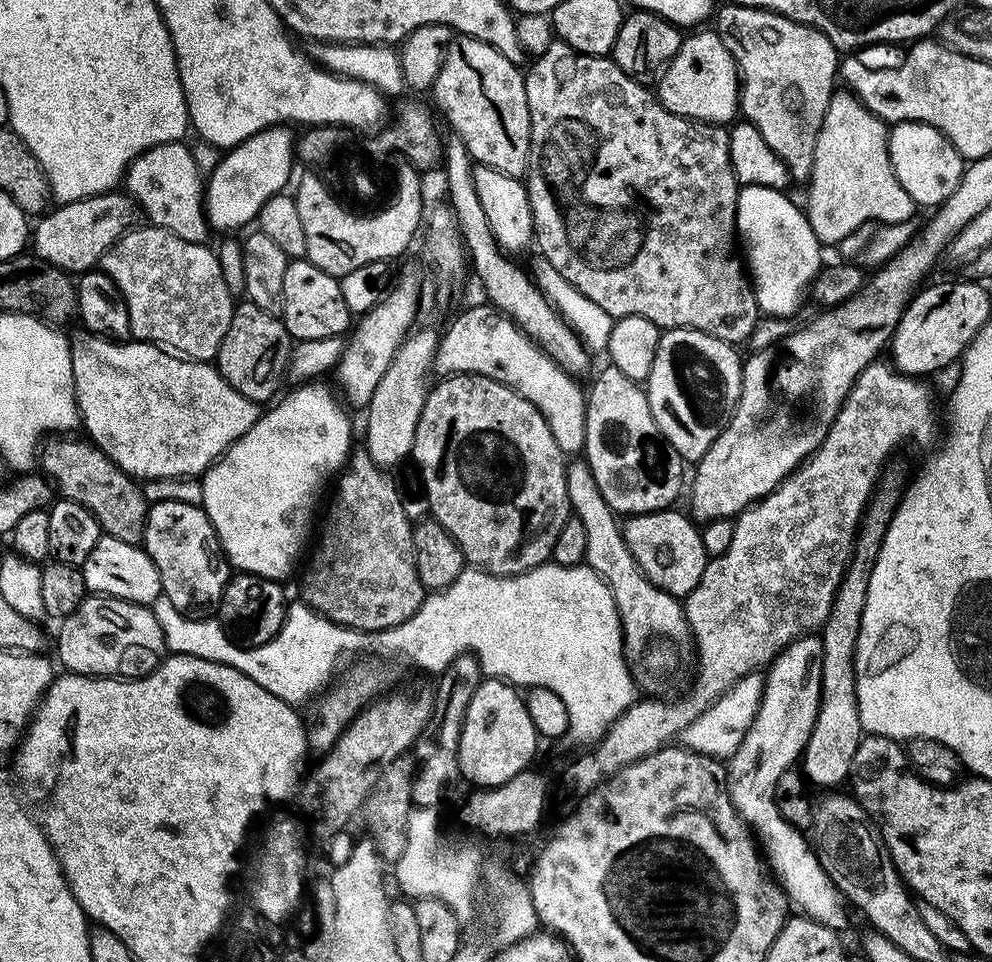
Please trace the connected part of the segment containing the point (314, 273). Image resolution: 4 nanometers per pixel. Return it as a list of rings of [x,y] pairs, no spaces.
[[[306,258],[289,259],[286,279],[282,282],[282,294],[282,319],[293,341],[344,336],[353,323],[354,313],[342,299],[339,279],[326,274],[326,270],[318,270],[318,266]]]

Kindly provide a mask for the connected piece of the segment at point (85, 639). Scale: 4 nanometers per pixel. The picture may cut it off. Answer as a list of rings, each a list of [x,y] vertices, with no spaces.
[[[85,595],[77,609],[65,617],[59,626],[56,652],[68,667],[65,669],[77,676],[132,678],[147,673],[154,661],[166,652],[162,626],[158,626],[158,618],[151,607],[132,604],[129,600]]]

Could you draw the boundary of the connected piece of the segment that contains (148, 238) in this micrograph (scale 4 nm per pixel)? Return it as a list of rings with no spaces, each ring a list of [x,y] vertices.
[[[137,226],[118,238],[110,250],[106,250],[99,267],[110,274],[110,278],[114,278],[126,302],[126,310],[130,314],[130,330],[137,341],[163,346],[189,360],[215,361],[218,346],[222,346],[222,338],[226,334],[226,326],[230,326],[234,299],[228,293],[224,272],[208,246],[186,242],[165,228]]]

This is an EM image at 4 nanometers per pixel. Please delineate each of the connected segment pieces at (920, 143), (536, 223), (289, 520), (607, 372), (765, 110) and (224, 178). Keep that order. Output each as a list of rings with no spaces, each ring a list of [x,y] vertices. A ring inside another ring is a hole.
[[[905,122],[895,125],[888,134],[888,153],[894,174],[898,182],[902,182],[902,190],[910,194],[917,206],[943,204],[950,194],[954,194],[966,167],[956,147],[937,128],[931,128],[928,124]]]
[[[550,50],[533,64],[536,65],[533,66],[532,73],[529,71],[524,77],[526,94],[531,98],[532,109],[526,187],[532,211],[534,244],[535,247],[540,247],[537,248],[539,255],[544,256],[546,262],[550,262],[550,266],[554,266],[554,270],[558,270],[558,274],[562,274],[562,278],[570,282],[570,286],[582,290],[582,294],[586,294],[590,302],[606,310],[613,321],[627,316],[650,318],[650,322],[662,330],[693,328],[733,346],[740,346],[743,340],[750,339],[756,323],[762,320],[762,313],[756,304],[756,293],[738,251],[736,203],[741,185],[732,169],[729,129],[719,124],[706,124],[703,120],[688,120],[684,116],[676,116],[665,110],[659,99],[653,93],[651,96],[648,90],[644,90],[640,96],[641,85],[630,79],[608,56],[581,56],[571,50],[564,50],[559,56],[556,50]]]
[[[304,382],[293,388],[296,389],[294,389],[281,404],[273,403],[271,407],[261,415],[260,421],[256,423],[249,432],[242,438],[238,438],[233,442],[231,446],[224,451],[224,455],[208,469],[202,477],[202,483],[204,485],[204,502],[202,507],[205,514],[210,518],[214,530],[218,534],[220,549],[222,549],[224,555],[228,557],[229,565],[240,574],[261,576],[267,580],[279,580],[281,582],[287,581],[287,576],[291,574],[292,567],[295,566],[296,559],[299,558],[300,551],[303,550],[304,543],[308,540],[308,531],[312,528],[312,511],[315,510],[316,503],[320,500],[319,488],[322,487],[328,479],[331,481],[333,477],[343,469],[344,465],[348,463],[349,455],[354,448],[354,445],[352,445],[352,420],[348,417],[349,409],[341,403],[335,391],[332,393],[331,390],[324,385],[324,382]]]
[[[605,366],[596,376],[596,381],[586,392],[586,442],[582,453],[594,474],[594,482],[598,482],[598,490],[602,498],[606,498],[612,511],[628,516],[640,516],[644,512],[662,512],[673,507],[680,487],[685,487],[686,462],[670,446],[668,439],[660,433],[654,422],[654,414],[650,414],[650,402],[645,389],[637,381],[626,378],[622,370]]]
[[[728,2],[719,12],[720,9],[714,16],[714,30],[720,36],[726,37],[730,54],[740,71],[740,112],[743,119],[754,125],[762,138],[766,138],[766,146],[774,150],[791,179],[793,176],[801,182],[811,180],[814,146],[822,130],[822,118],[826,118],[826,106],[830,106],[838,88],[838,49],[815,26],[795,24],[793,20],[783,18],[744,20],[744,16],[753,15],[754,9],[750,6],[738,6],[734,2]]]
[[[288,126],[263,128],[236,147],[227,149],[221,156],[224,157],[217,162],[212,177],[206,180],[204,214],[208,218],[209,229],[228,232],[243,224],[251,225],[264,203],[289,187],[294,165],[293,129]],[[248,200],[252,203],[249,208]]]

